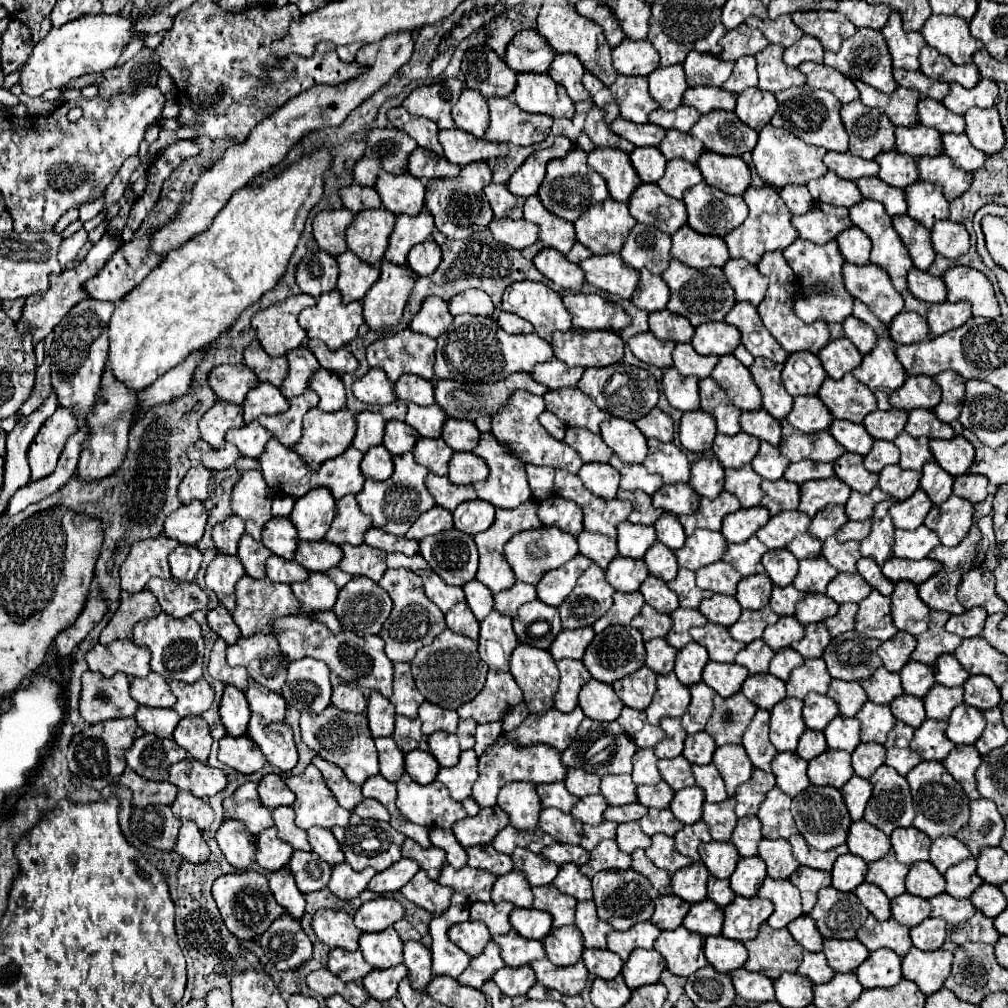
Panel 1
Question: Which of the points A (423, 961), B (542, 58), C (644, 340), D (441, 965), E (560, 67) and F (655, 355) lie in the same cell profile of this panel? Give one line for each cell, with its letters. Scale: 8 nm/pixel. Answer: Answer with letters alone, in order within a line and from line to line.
A
B
C F
D
E

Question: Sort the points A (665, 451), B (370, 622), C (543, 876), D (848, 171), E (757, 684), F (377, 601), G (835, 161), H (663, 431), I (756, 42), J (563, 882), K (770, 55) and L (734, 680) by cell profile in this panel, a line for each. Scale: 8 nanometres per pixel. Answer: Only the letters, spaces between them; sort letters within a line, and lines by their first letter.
A
B F
C
D G
E
H
I
J
K
L

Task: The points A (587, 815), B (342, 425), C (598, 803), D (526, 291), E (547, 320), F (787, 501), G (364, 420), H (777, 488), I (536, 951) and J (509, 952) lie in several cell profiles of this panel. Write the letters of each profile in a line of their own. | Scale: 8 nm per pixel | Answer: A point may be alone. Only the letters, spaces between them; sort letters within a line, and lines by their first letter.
A C
B
D E
F H
G
I J

